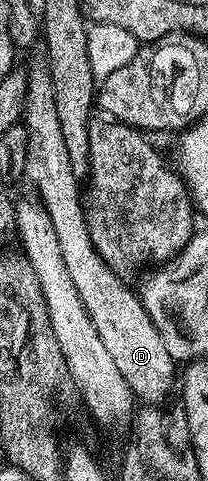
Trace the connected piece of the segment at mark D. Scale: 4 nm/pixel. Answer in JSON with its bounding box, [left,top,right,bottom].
[22,64,177,404]

